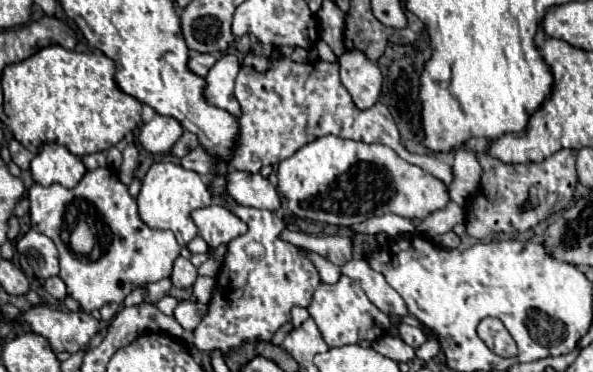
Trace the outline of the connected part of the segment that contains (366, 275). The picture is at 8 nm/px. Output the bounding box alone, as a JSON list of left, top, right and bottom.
[342,260,406,316]

